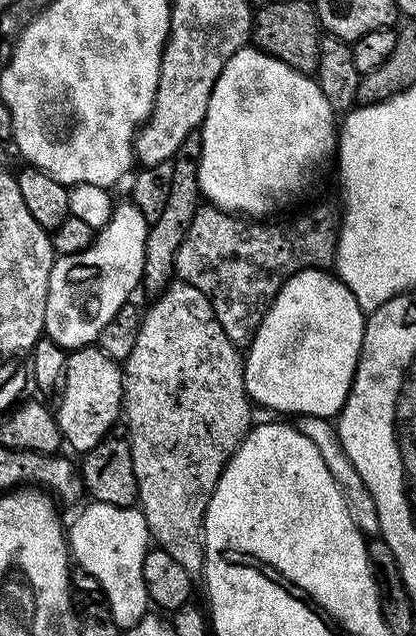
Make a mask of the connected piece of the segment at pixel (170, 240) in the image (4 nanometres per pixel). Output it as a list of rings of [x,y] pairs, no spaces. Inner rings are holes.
[[[198,131],[188,133],[184,141],[180,141],[180,149],[176,149],[173,157],[173,174],[164,213],[155,223],[149,224],[146,232],[146,252],[144,253],[144,269],[142,270],[143,288],[161,293],[170,286],[176,272],[174,262],[180,249],[180,241],[184,241],[184,233],[188,233],[188,225],[192,225],[192,217],[200,206],[200,168],[204,163],[202,154],[202,136]]]

